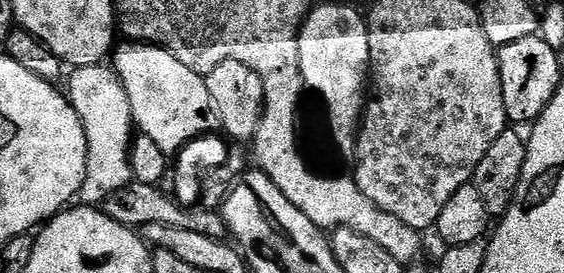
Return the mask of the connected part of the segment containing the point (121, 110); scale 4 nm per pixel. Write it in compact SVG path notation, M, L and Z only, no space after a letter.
M109 64L79 65L71 73L74 74L68 88L70 106L76 115L80 115L80 123L88 139L88 159L80 201L81 204L98 207L106 202L112 191L131 184L130 143L136 129L134 116L128 91L124 91L117 73Z

